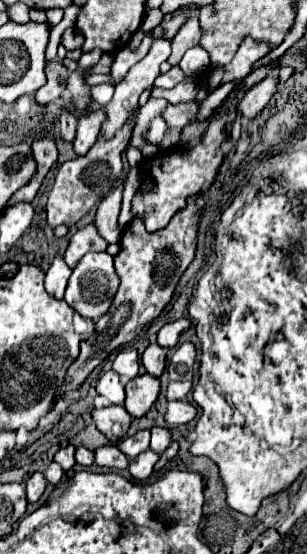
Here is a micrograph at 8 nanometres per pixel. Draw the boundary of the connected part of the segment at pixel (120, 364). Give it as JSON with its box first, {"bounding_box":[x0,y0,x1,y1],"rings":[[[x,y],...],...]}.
{"bounding_box":[112,350,140,380],"rings":[[[122,350],[122,352],[118,352],[112,368],[114,368],[122,378],[132,380],[132,378],[138,376],[138,366],[140,366],[140,362],[138,362],[138,352],[136,352],[136,350]]]}

